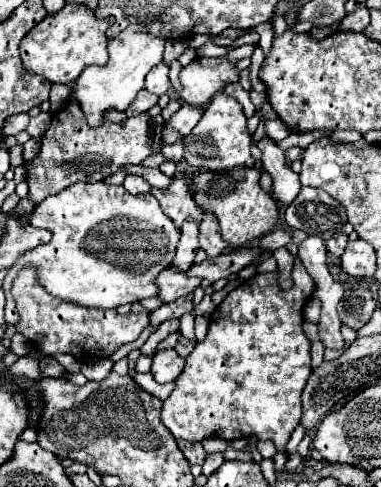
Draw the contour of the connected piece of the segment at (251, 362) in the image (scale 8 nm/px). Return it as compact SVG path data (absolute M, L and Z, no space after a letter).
M297 256L293 258L293 286L289 290L279 288L277 272L255 274L229 292L211 314L205 340L197 342L195 350L185 360L185 370L177 378L175 390L163 402L161 420L175 438L201 442L213 436L223 440L257 436L259 440L273 442L279 452L287 454L285 446L301 418L301 392L311 376L311 342L303 332L303 306L315 292L315 282L303 262Z

